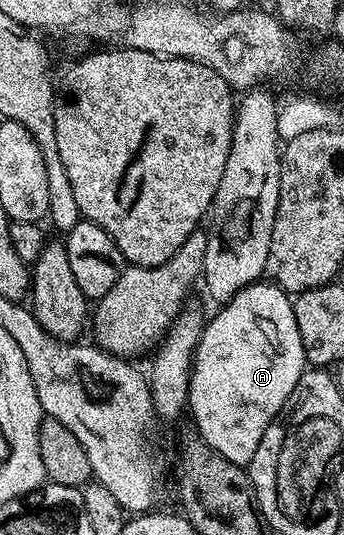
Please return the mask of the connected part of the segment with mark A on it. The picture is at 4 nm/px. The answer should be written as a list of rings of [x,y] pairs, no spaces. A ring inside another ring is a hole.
[[[259,281],[248,285],[244,289],[240,289],[240,293],[236,293],[236,297],[232,297],[226,303],[221,304],[217,310],[218,312],[211,319],[209,316],[205,320],[202,328],[202,336],[194,350],[194,361],[190,365],[190,402],[188,404],[188,415],[194,418],[191,419],[193,426],[197,427],[198,432],[202,434],[203,441],[213,451],[220,453],[225,459],[233,463],[249,465],[256,453],[256,445],[260,445],[260,441],[264,437],[268,425],[272,420],[278,418],[278,414],[282,412],[282,406],[286,404],[288,397],[292,393],[292,389],[296,389],[296,381],[300,381],[302,372],[307,370],[306,354],[304,353],[304,345],[300,341],[300,329],[296,325],[291,296],[275,283]]]

